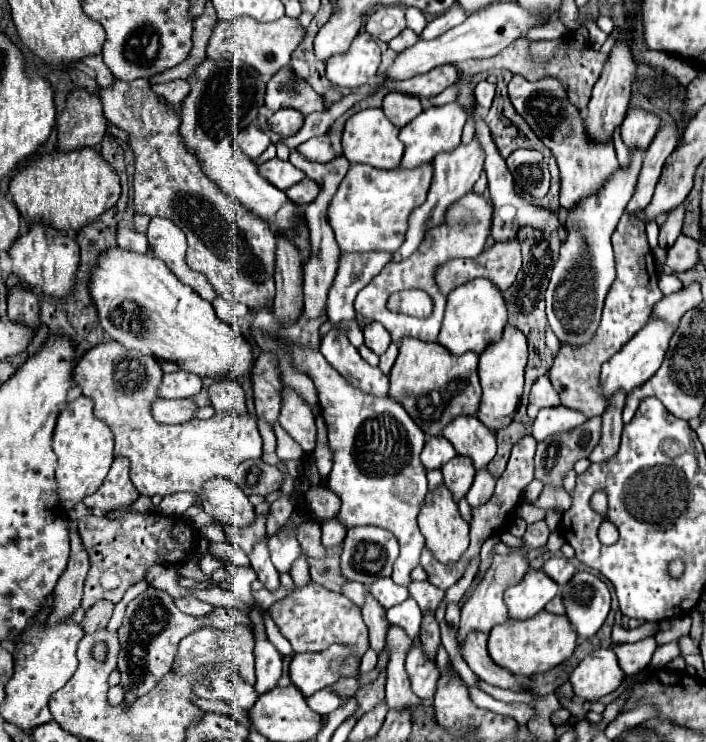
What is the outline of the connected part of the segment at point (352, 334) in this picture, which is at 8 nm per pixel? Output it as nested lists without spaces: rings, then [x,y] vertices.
[[[350,321],[350,323],[346,325],[346,329],[348,329],[348,339],[350,339],[350,343],[352,343],[354,347],[360,347],[364,341],[362,341],[362,329],[358,327],[358,323],[356,323],[356,321]]]

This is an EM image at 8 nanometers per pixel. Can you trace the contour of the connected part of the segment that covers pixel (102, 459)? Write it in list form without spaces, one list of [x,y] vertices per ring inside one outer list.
[[[84,395],[76,401],[68,403],[66,409],[58,415],[56,427],[54,427],[54,453],[58,455],[58,467],[56,467],[56,483],[58,483],[58,495],[62,509],[68,513],[72,511],[84,497],[98,491],[98,487],[104,483],[110,465],[114,461],[114,437],[112,431],[94,417],[92,413],[92,399],[86,399]]]

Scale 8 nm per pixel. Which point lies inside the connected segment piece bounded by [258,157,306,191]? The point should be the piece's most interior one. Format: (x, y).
(282, 174)

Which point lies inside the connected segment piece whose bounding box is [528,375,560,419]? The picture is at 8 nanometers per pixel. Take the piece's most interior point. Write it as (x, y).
(542, 395)

